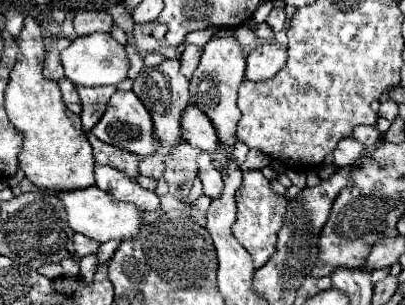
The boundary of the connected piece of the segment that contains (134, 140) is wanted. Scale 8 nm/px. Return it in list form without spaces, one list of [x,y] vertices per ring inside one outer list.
[[[115,91],[107,105],[107,111],[103,113],[99,123],[89,133],[95,133],[95,137],[99,137],[99,141],[103,141],[103,143],[111,143],[119,149],[125,149],[125,151],[145,157],[145,155],[151,155],[153,151],[157,151],[151,131],[153,131],[151,115],[143,107],[143,103],[135,97],[135,93],[133,91]]]

